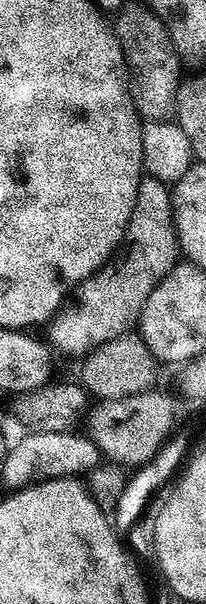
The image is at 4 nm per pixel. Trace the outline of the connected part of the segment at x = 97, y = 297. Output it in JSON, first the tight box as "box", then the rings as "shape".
{"box":[49,175,180,357],"shape":[[[143,175],[136,190],[136,202],[122,240],[114,255],[94,275],[82,281],[49,321],[49,343],[70,356],[85,357],[97,344],[131,331],[138,323],[148,294],[174,268],[180,256],[174,229],[171,189],[162,181]]]}

